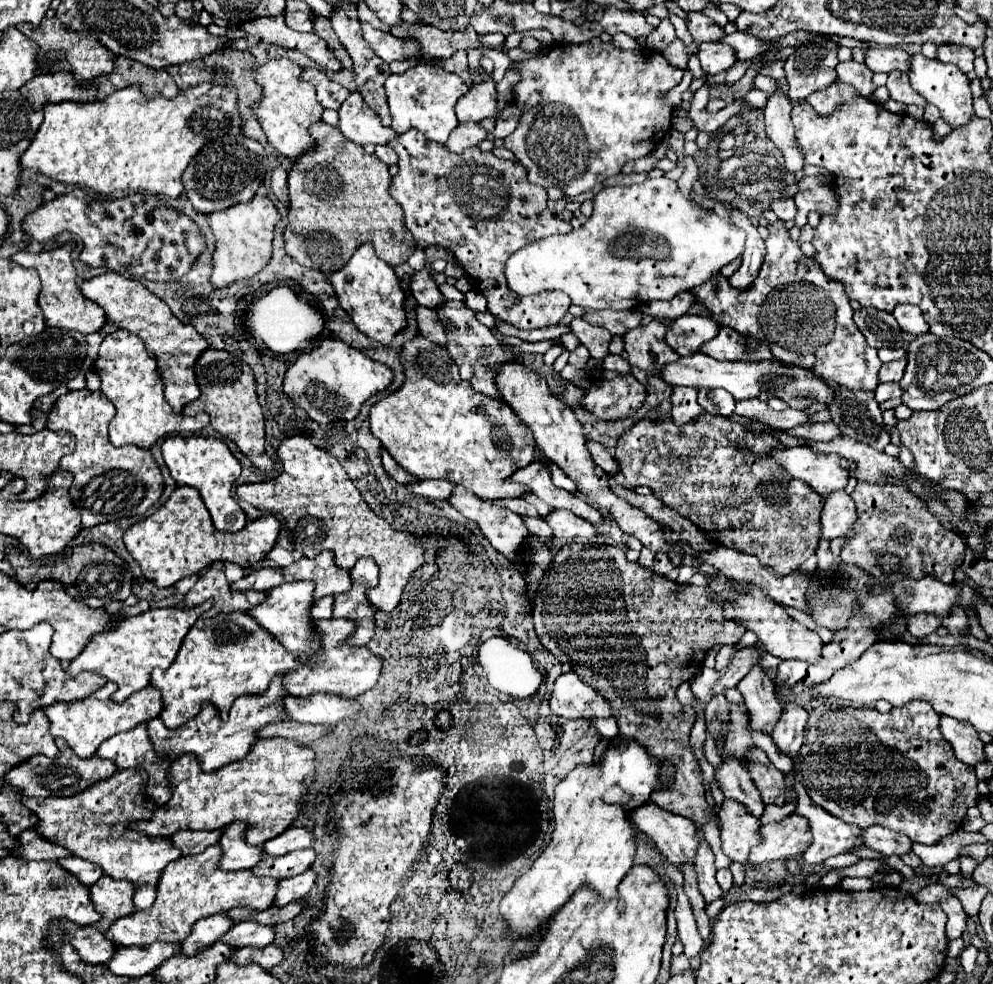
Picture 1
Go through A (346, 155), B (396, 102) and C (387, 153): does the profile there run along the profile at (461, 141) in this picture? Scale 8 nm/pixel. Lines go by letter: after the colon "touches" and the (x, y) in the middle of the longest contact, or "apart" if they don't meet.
A: apart
B: touches (450, 132)
C: apart

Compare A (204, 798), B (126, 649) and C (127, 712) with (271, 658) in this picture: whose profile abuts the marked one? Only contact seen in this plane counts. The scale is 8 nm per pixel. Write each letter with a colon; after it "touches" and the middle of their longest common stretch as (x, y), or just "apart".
A: apart
B: touches (176, 654)
C: touches (160, 697)

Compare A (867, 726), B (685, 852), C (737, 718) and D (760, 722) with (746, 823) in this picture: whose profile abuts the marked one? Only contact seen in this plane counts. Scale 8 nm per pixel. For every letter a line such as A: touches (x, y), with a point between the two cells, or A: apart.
A: apart
B: apart
C: apart
D: apart

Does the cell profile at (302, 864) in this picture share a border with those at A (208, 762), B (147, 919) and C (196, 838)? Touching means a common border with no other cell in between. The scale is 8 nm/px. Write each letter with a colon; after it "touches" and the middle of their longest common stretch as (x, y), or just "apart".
A: apart
B: touches (263, 875)
C: apart

